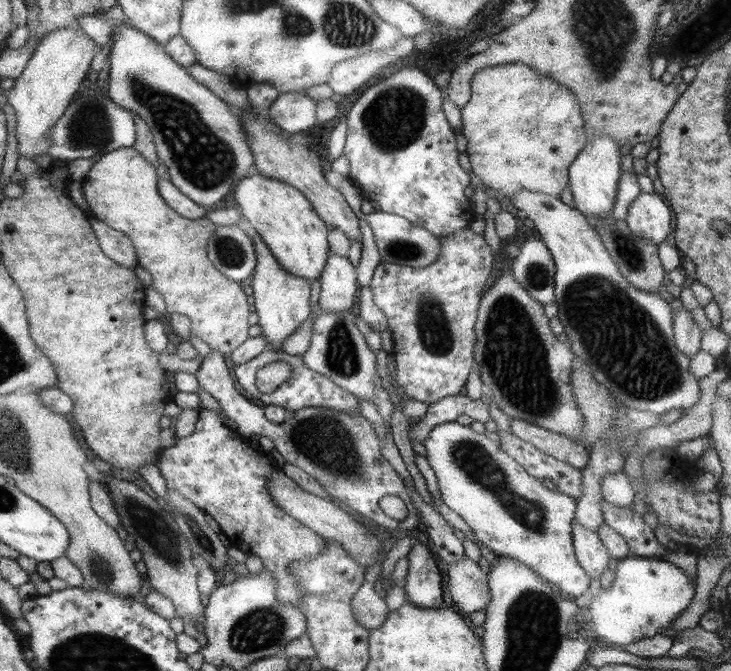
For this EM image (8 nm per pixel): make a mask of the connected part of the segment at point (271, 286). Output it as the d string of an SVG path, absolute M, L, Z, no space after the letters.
M248 229L251 243L256 253L256 266L252 271L253 307L255 307L255 323L261 328L260 336L267 340L268 349L279 351L283 338L287 338L301 322L309 316L310 283L307 280L295 277L283 271L269 253L269 249L260 240L259 236Z

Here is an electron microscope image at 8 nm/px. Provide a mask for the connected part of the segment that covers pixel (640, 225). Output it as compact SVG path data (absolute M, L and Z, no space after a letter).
M640 192L637 198L629 204L625 223L632 234L658 246L665 241L671 231L671 210L662 196L656 193Z

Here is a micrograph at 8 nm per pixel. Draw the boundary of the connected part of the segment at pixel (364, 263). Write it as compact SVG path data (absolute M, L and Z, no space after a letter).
M359 220L359 229L362 234L362 240L360 242L361 253L359 263L355 267L356 283L359 288L363 288L363 286L369 287L373 272L381 263L378 250L374 244L372 231L369 228L367 221Z

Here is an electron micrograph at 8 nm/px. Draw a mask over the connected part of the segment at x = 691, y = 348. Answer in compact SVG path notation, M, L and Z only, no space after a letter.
M679 308L673 315L674 343L687 358L700 350L701 329L691 319L689 310Z

